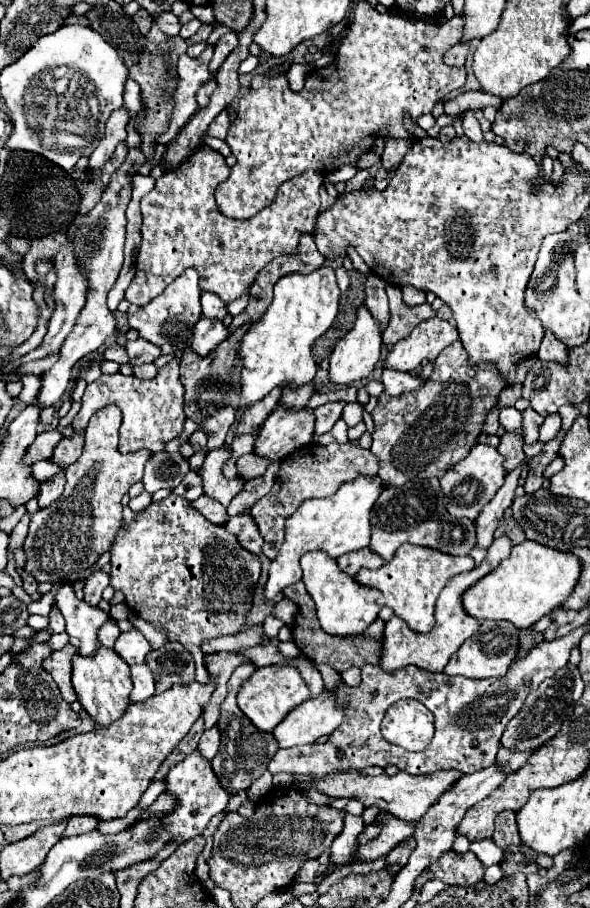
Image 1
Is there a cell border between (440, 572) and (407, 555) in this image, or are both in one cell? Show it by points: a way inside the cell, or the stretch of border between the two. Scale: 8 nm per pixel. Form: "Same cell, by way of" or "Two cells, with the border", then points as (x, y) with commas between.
Same cell, by way of (432, 558)

